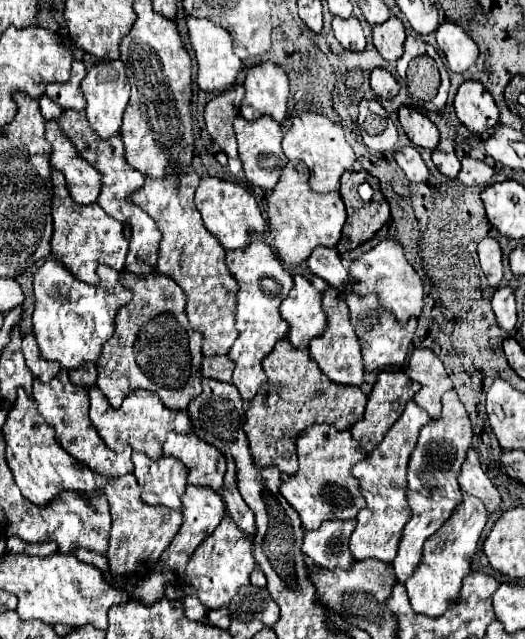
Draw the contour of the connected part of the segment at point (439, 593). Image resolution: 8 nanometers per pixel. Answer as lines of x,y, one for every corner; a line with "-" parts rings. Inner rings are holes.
464,495
464,501
458,505
454,515
446,521
442,529
438,529
426,543
424,543
424,555
418,567
414,569
414,575
404,583
408,591
410,605
416,613
428,615
428,617
440,617
444,615
452,605
458,603
462,579
470,573
470,563
476,553
476,545
480,539
480,533
486,525
488,513
480,499
474,499
472,495

